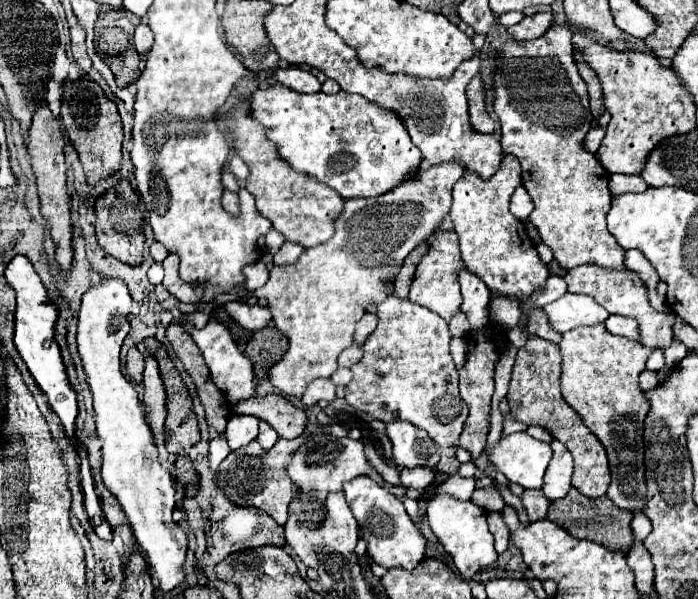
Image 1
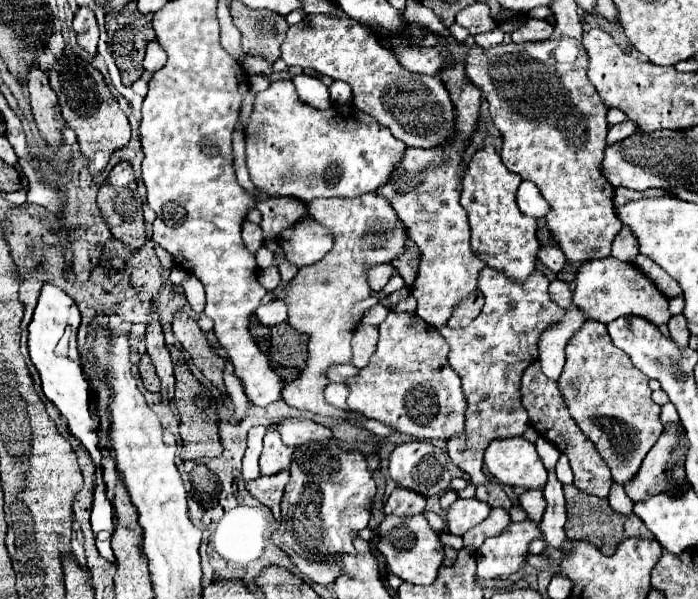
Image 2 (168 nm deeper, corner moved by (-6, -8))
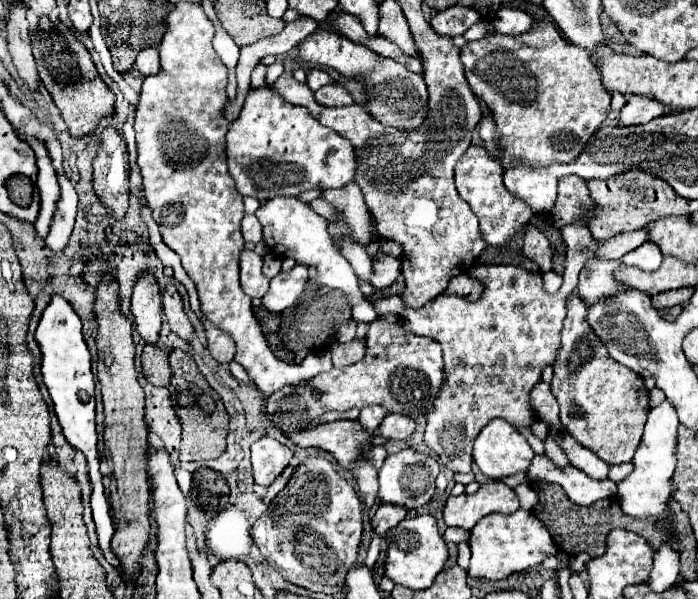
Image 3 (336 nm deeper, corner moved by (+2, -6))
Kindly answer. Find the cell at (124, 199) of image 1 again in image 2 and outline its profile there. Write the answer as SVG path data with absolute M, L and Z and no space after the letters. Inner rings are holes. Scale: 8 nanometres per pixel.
M119 162L111 170L107 180L99 188L97 206L99 206L101 216L105 218L111 234L119 242L123 242L133 252L137 252L137 250L141 250L145 246L145 226L143 226L143 210L141 210L143 200L141 200L141 196L137 192L137 182L135 182L135 176L133 176L133 170L131 170L129 162Z

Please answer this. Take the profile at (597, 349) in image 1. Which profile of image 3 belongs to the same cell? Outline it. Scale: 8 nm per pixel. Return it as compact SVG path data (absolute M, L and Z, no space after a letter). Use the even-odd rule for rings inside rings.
M573 290L567 300L567 318L561 332L561 352L555 360L551 390L561 406L563 428L607 464L631 462L649 410L649 394L643 378L615 362L601 340L585 324L587 304Z

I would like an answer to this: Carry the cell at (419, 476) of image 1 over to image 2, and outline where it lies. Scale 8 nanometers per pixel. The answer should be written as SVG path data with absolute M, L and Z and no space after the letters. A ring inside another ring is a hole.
M395 488L385 502L385 514L397 514L397 516L413 516L421 514L425 510L427 498L423 498L417 492L411 492L409 488Z

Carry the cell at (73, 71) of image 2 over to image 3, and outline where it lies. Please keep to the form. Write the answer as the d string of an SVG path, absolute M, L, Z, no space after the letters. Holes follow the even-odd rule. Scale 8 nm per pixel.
M41 16L39 26L31 30L31 48L37 64L37 72L53 102L61 110L65 124L69 126L71 136L81 138L85 134L93 134L99 120L113 114L113 92L99 76L89 50L83 42L75 38L75 34L61 22L51 22L47 16Z

